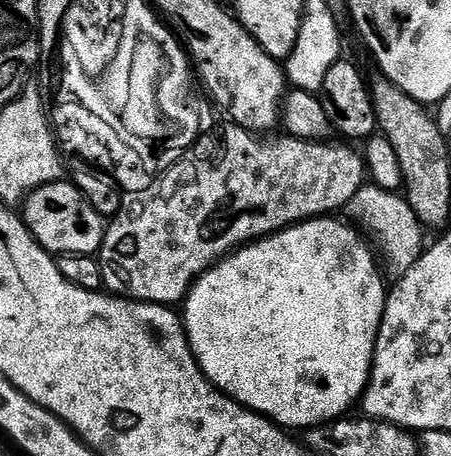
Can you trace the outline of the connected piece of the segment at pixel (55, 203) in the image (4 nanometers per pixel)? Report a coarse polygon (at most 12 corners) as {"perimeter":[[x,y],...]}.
{"perimeter":[[70,181],[46,183],[21,218],[52,256],[98,256],[104,216]]}

